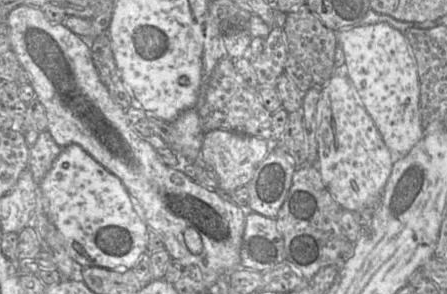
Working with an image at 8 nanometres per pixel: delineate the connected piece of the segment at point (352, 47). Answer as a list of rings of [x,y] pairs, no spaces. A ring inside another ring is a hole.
[[[386,22],[355,25],[335,33],[345,56],[347,77],[353,84],[359,101],[372,118],[388,149],[393,153],[405,155],[422,138],[424,131],[420,116],[418,70],[405,33]]]

